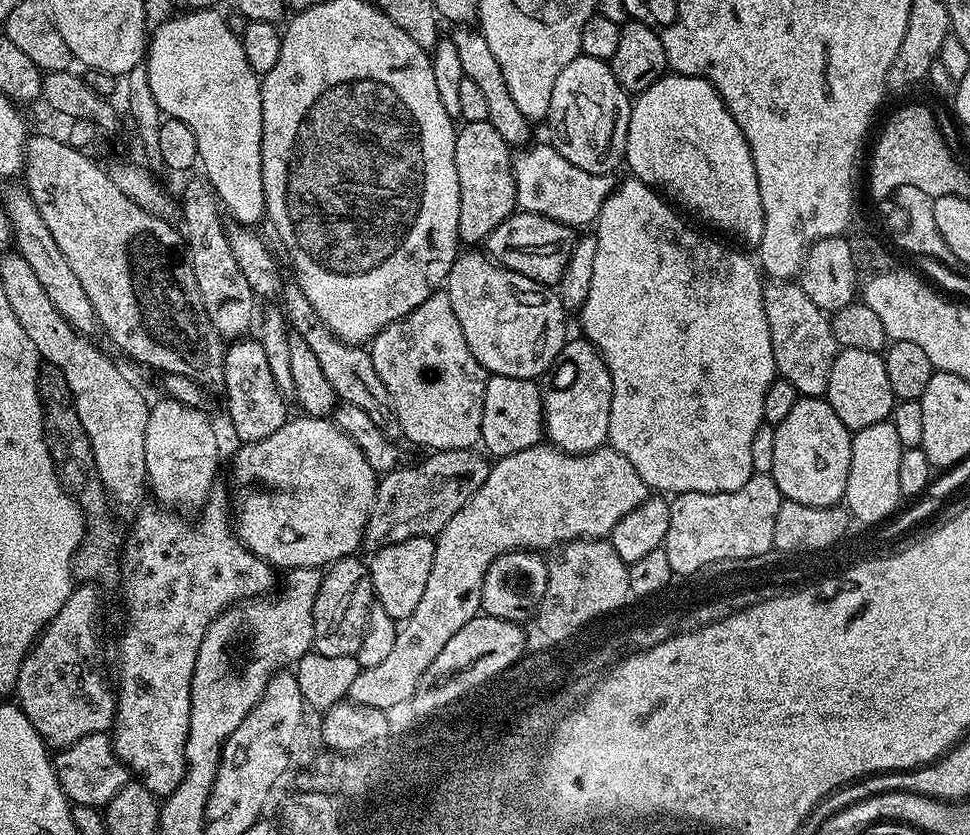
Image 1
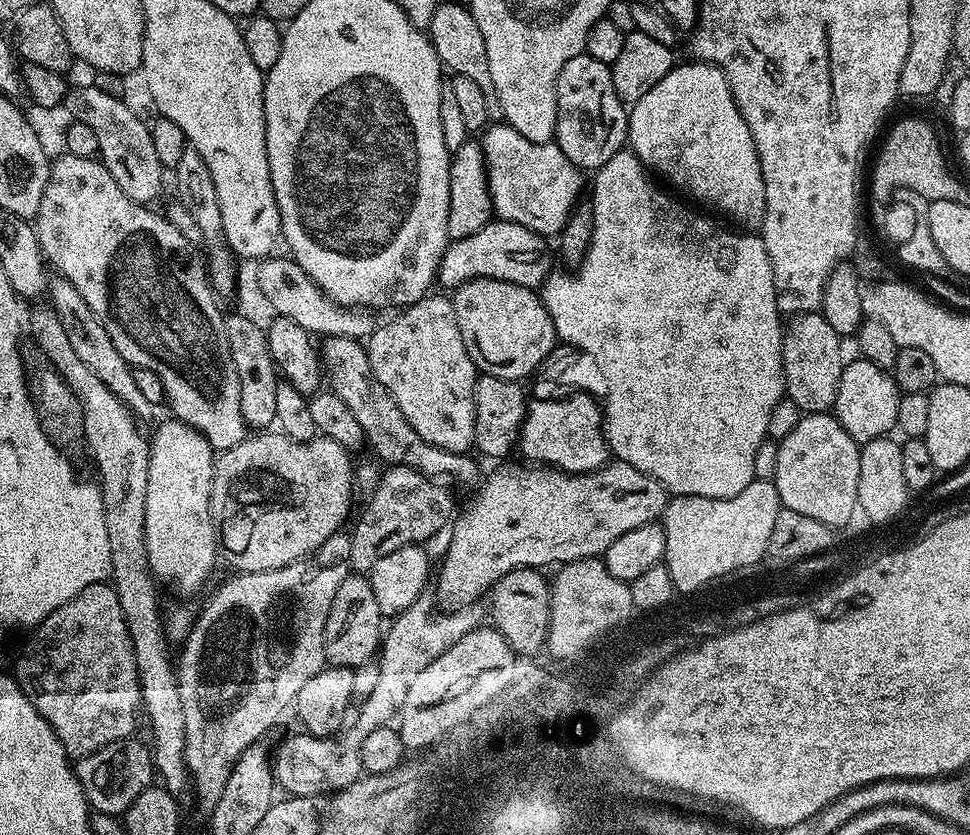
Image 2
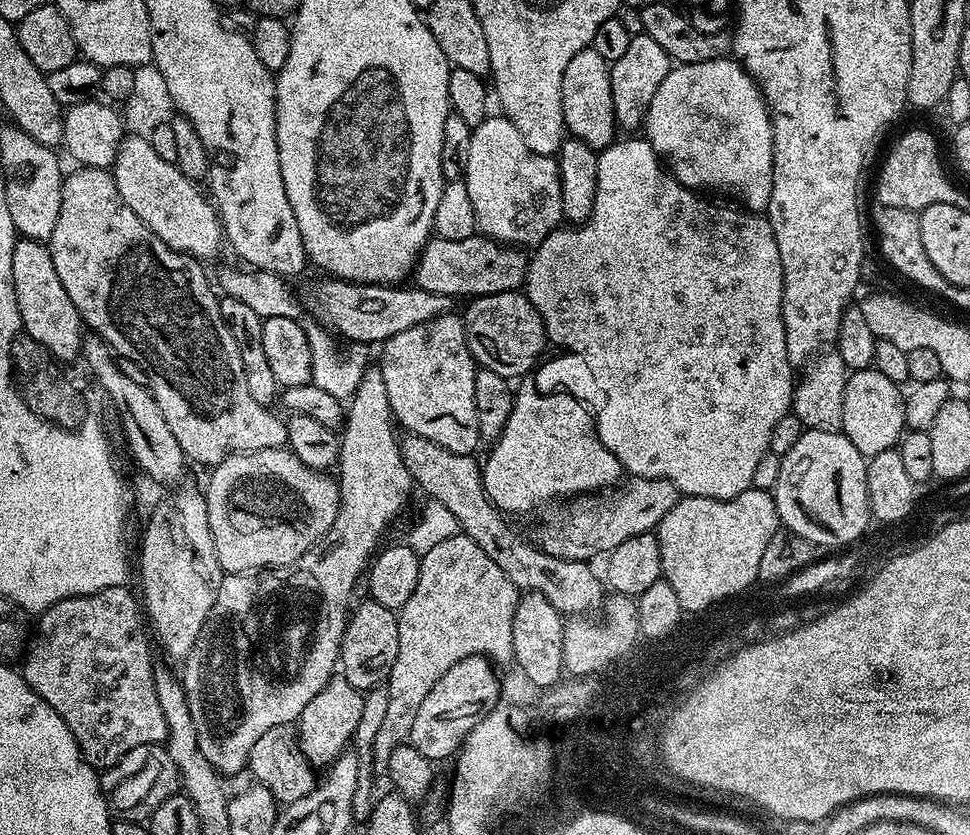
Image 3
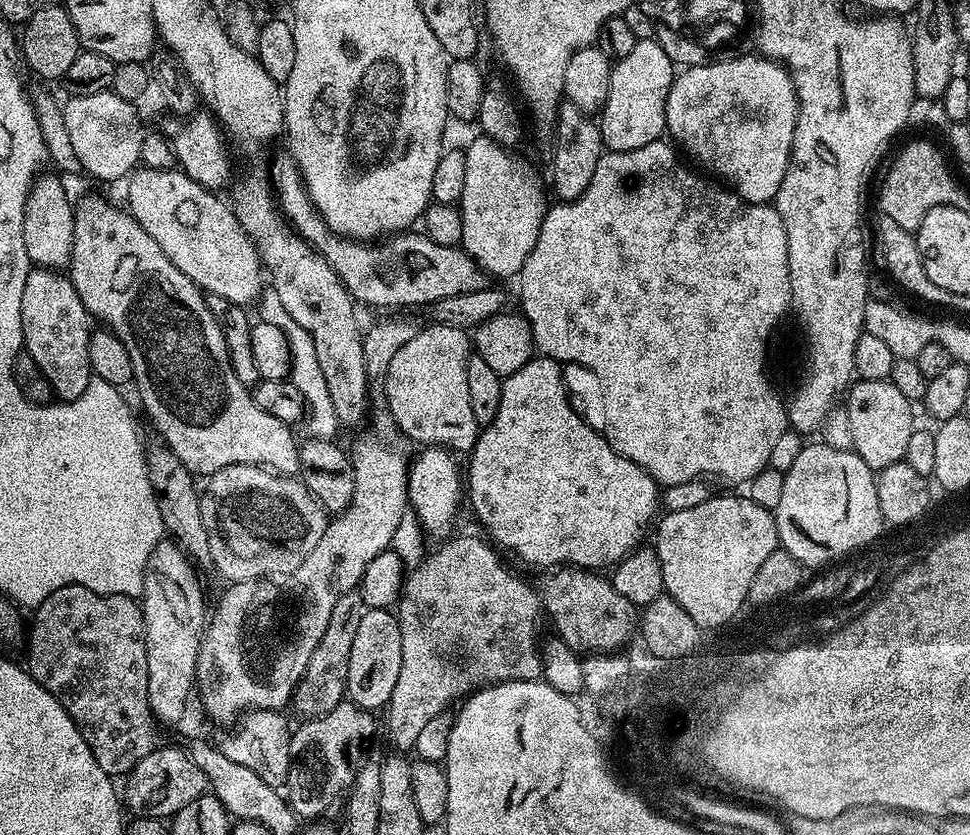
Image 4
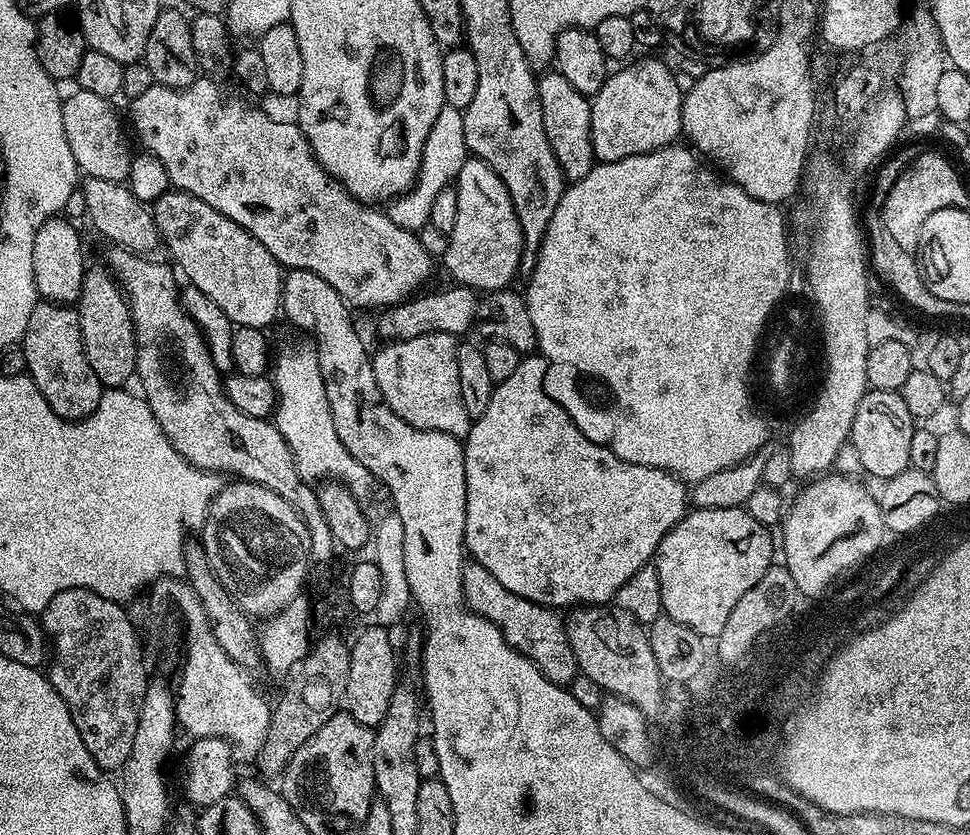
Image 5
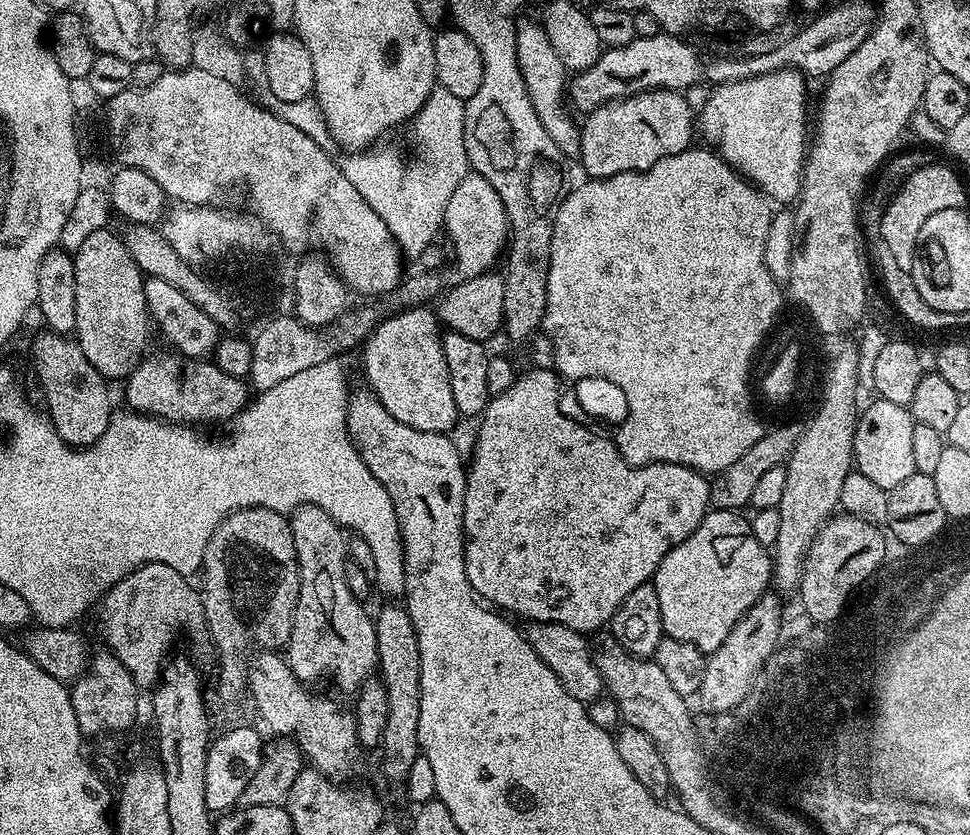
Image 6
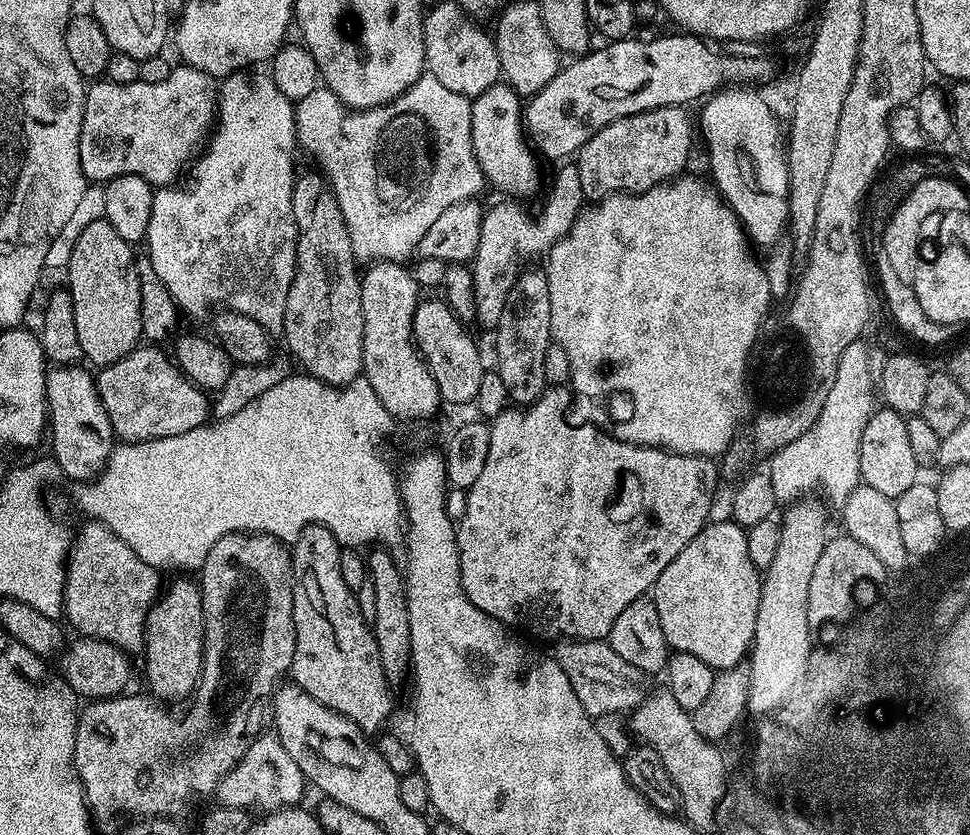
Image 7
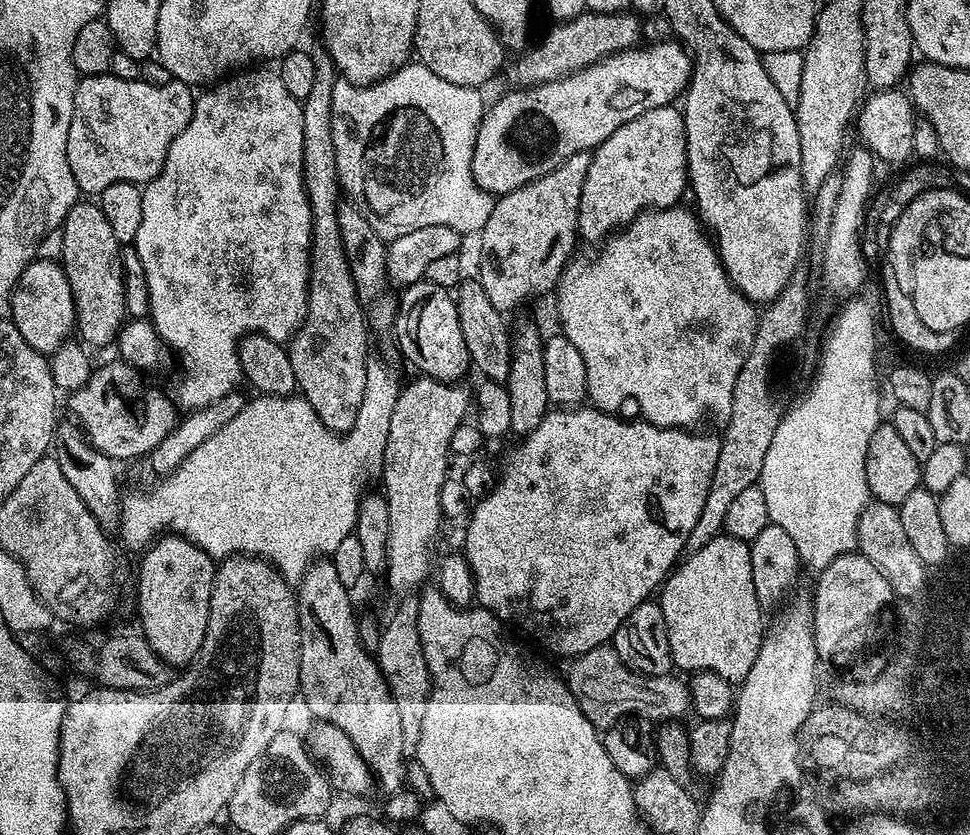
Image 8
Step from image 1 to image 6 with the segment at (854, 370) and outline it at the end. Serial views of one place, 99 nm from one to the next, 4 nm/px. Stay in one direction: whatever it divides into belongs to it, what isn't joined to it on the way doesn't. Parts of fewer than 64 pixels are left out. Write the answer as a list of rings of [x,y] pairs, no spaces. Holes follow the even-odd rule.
[[[873,399],[868,409],[859,413],[852,443],[852,459],[855,471],[865,475],[883,490],[891,490],[902,486],[906,478],[916,473],[914,466],[914,450],[912,435],[914,421],[911,412],[903,404]]]

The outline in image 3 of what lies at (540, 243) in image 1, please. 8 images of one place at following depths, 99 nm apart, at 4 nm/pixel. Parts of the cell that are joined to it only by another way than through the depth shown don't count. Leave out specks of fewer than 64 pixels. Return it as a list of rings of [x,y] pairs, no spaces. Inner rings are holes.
[[[474,235],[461,240],[429,239],[424,245],[420,258],[414,269],[415,287],[422,290],[430,290],[430,294],[446,294],[453,298],[475,298],[486,294],[498,294],[499,292],[515,292],[525,283],[528,274],[527,255],[523,256],[521,249],[516,246],[505,246],[497,241],[488,239],[487,236]]]

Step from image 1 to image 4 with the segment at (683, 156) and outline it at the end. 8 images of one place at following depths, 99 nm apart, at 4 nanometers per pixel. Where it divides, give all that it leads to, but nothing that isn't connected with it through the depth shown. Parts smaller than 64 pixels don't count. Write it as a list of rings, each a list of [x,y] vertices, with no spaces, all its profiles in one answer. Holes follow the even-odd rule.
[[[738,54],[729,60],[716,58],[707,64],[684,68],[673,80],[666,98],[666,132],[705,168],[705,173],[713,172],[708,174],[727,185],[741,200],[751,204],[772,204],[782,186],[782,178],[786,178],[792,157],[796,91],[783,64],[769,60],[763,54],[755,55]]]

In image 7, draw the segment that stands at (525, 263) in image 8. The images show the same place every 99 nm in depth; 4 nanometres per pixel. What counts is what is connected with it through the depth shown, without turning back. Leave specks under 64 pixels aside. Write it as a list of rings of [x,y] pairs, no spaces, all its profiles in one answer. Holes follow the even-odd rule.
[[[568,162],[560,167],[564,166],[565,168],[557,170],[552,193],[545,198],[544,205],[536,213],[527,212],[520,205],[523,203],[512,198],[500,198],[492,209],[489,207],[485,211],[478,250],[470,261],[470,267],[476,303],[475,319],[484,323],[488,330],[495,329],[498,318],[502,318],[506,294],[510,294],[510,286],[514,286],[525,267],[524,259],[527,256],[543,257],[548,253],[570,230],[570,226],[576,221],[576,215],[585,207],[582,178],[578,178],[575,163]]]

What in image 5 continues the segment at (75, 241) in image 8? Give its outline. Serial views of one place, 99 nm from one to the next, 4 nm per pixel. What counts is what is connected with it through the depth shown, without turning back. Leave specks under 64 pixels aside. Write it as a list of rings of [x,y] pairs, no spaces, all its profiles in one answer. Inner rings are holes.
[[[89,267],[85,271],[76,309],[80,316],[84,353],[90,368],[98,375],[101,387],[125,387],[129,378],[135,375],[136,336],[133,334],[127,299],[107,267]]]

